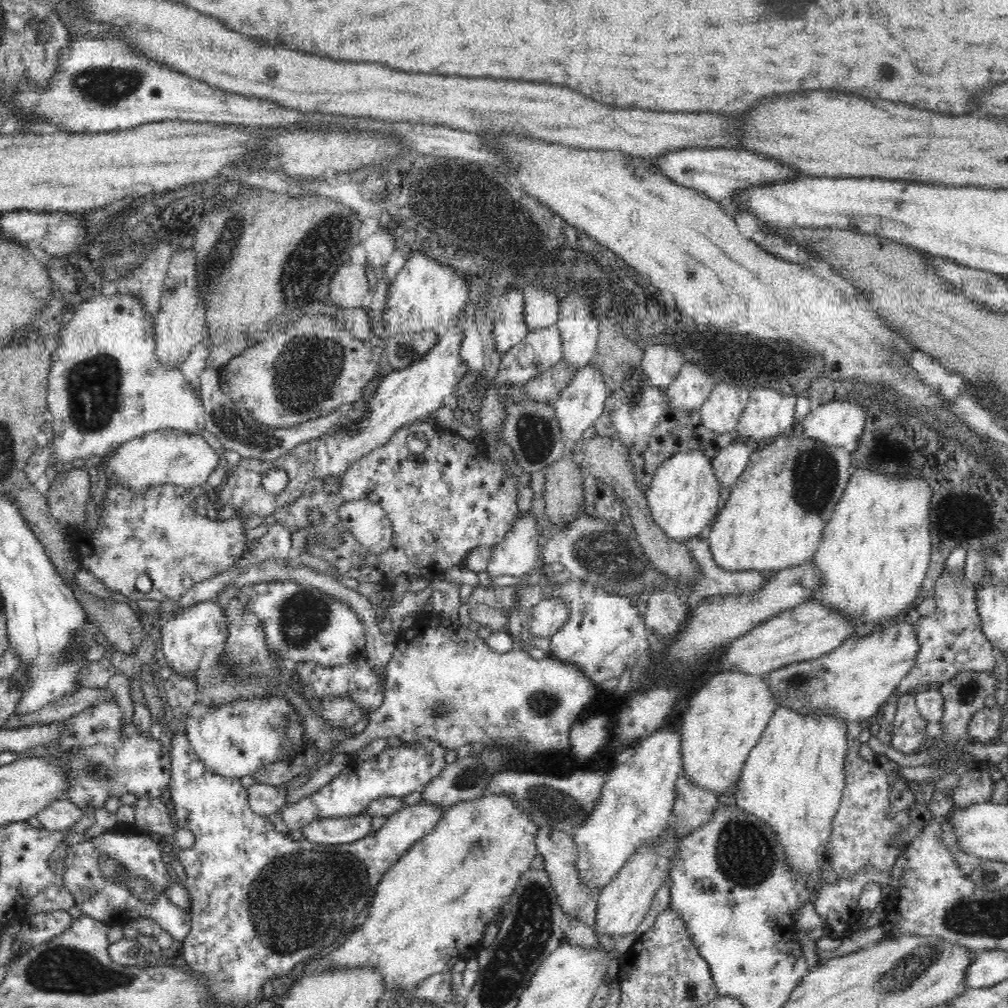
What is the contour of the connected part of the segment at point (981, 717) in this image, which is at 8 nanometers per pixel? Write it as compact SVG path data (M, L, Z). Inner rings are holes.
M982 705L971 717L967 726L967 734L972 741L980 742L982 745L988 745L996 742L997 728L1002 718L1002 709L1000 706Z

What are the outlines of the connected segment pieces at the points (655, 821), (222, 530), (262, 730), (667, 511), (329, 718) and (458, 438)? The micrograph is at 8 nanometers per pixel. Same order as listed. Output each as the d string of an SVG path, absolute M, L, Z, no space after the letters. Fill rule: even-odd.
M664 726L661 730L642 739L637 747L627 754L625 761L616 763L609 782L602 790L602 800L598 802L599 808L596 808L592 817L582 827L572 831L574 839L578 841L578 851L580 851L578 869L580 869L581 883L585 888L590 890L598 886L602 890L636 847L646 841L661 837L668 828L667 822L671 820L674 812L676 784L678 778L684 774L682 731L680 730L681 728Z
M126 483L108 484L96 528L67 529L69 537L72 538L69 543L71 551L80 561L82 570L102 579L106 587L124 594L132 604L137 600L162 602L167 598L177 602L198 581L224 572L243 558L243 552L249 543L246 529L256 522L250 516L240 517L240 515L234 515L231 519L212 521L206 516L198 516L196 502L198 499L192 493L192 487L178 486L176 483L154 483L145 489L144 487L134 489ZM142 574L149 576L153 582L152 589L147 593L140 592L136 588L136 578Z
M285 697L262 698L262 700L251 700L232 702L231 705L225 706L205 706L201 702L197 702L188 710L188 727L187 739L196 754L203 761L204 766L220 777L238 777L256 774L258 768L266 766L266 764L274 764L274 762L284 762L280 759L282 754L281 744L281 722L283 714L289 709L288 700Z
M704 449L676 451L656 469L651 485L645 488L654 522L671 539L684 542L712 525L720 511L720 481L712 465L712 455Z
M326 698L326 700L320 700L320 704L314 705L316 705L316 709L322 711L322 714L316 714L316 716L324 718L334 728L341 730L354 726L358 720L369 714L345 698L334 698L334 700Z
M423 419L420 422L410 423L404 427L400 427L392 436L380 446L373 448L368 454L361 456L358 460L351 462L347 469L342 473L342 490L338 496L333 494L326 494L323 489L323 480L310 480L308 484L304 487L303 493L288 506L280 507L276 512L274 512L276 520L284 523L286 527L290 527L290 531L295 532L300 530L300 528L305 528L306 530L306 542L308 544L308 551L310 556L318 557L330 565L334 566L338 570L339 574L342 576L355 578L358 582L371 582L371 583L380 583L384 587L392 585L396 577L404 573L409 578L424 578L429 581L433 581L436 577L442 578L443 572L448 570L451 566L464 565L466 562L466 557L473 548L478 548L479 546L490 546L493 547L495 544L502 542L504 540L505 534L511 529L512 523L515 521L515 518L518 514L518 482L520 478L512 472L509 466L503 461L490 460L486 455L486 450L488 450L488 443L484 436L478 436L475 440L466 440L462 437L459 432L450 431L450 429L444 429L441 426L434 424L431 425L427 419ZM412 432L424 432L426 440L428 440L428 446L424 452L416 454L408 449L406 445L405 436ZM370 499L374 502L377 502L388 515L388 518L393 526L393 537L391 540L390 546L382 550L382 552L374 552L372 549L368 549L364 545L360 544L346 544L346 531L347 528L342 524L340 518L340 507L345 502ZM310 512L319 512L321 519L314 525L310 521Z

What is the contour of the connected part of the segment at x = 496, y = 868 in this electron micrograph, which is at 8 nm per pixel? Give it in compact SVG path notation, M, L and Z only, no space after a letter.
M492 794L492 796L484 796L469 801L455 802L450 809L448 809L440 823L435 827L435 830L423 836L418 842L415 842L396 862L394 866L386 874L384 874L380 885L377 887L375 898L372 900L370 914L366 918L366 922L357 927L350 935L343 939L338 945L323 953L317 960L308 963L300 974L296 975L298 980L304 973L309 973L314 969L327 969L330 965L338 965L343 967L365 967L366 965L374 965L386 979L386 990L388 993L392 989L409 989L416 986L420 981L428 978L428 975L434 974L436 971L450 971L451 968L457 963L477 958L479 952L484 948L482 947L482 937L488 923L496 920L505 912L504 904L508 903L511 895L516 891L519 886L522 873L526 872L532 864L532 860L536 858L538 847L536 844L536 834L541 830L539 824L535 822L530 816L524 813L524 810L516 805L514 797L507 796L507 794Z

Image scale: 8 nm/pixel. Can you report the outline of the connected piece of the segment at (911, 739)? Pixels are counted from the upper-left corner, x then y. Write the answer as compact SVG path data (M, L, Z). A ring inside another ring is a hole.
M912 689L898 700L890 746L902 754L918 754L936 746L936 738L932 739L928 734L929 722L922 717L916 706L918 690Z

